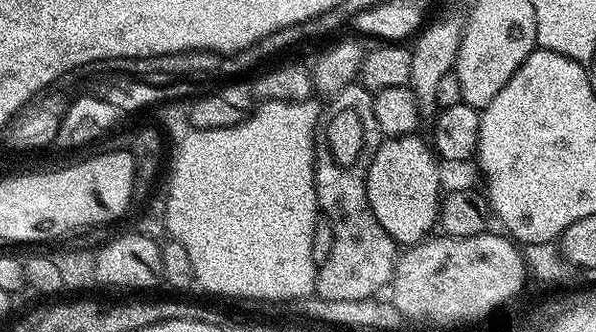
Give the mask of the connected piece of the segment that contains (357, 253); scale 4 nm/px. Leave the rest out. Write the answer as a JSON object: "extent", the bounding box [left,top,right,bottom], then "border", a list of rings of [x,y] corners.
{"extent":[313,81,398,301],"border":[[[354,81],[328,100],[317,120],[317,134],[313,137],[313,172],[320,214],[329,220],[329,228],[335,233],[335,245],[331,245],[331,257],[320,263],[317,269],[316,294],[327,301],[359,301],[372,299],[381,290],[390,286],[393,266],[397,264],[398,244],[375,221],[371,205],[367,201],[367,169],[375,157],[377,147],[383,142],[381,130],[377,127],[373,112],[374,92]]]}

